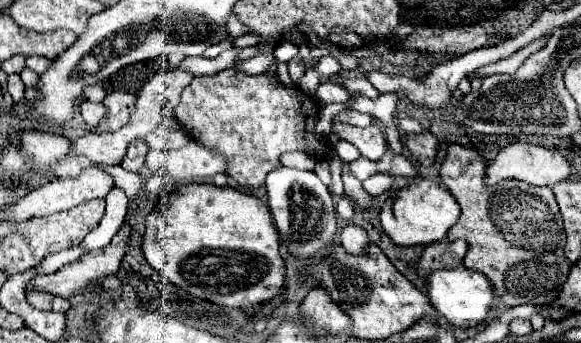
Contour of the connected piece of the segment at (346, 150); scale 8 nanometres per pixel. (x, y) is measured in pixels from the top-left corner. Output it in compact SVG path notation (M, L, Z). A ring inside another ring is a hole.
M345 140L337 144L337 154L339 154L339 158L343 158L345 162L353 162L353 160L359 158L359 150L357 150L351 142L345 142Z

